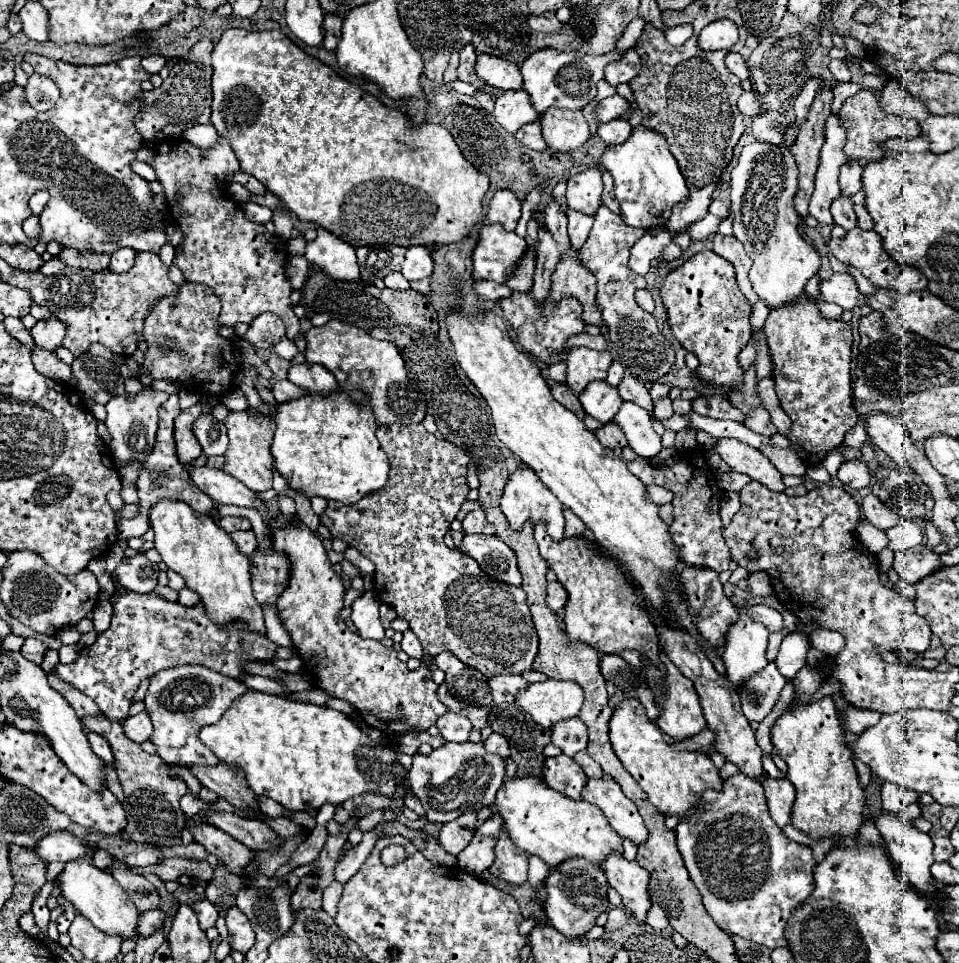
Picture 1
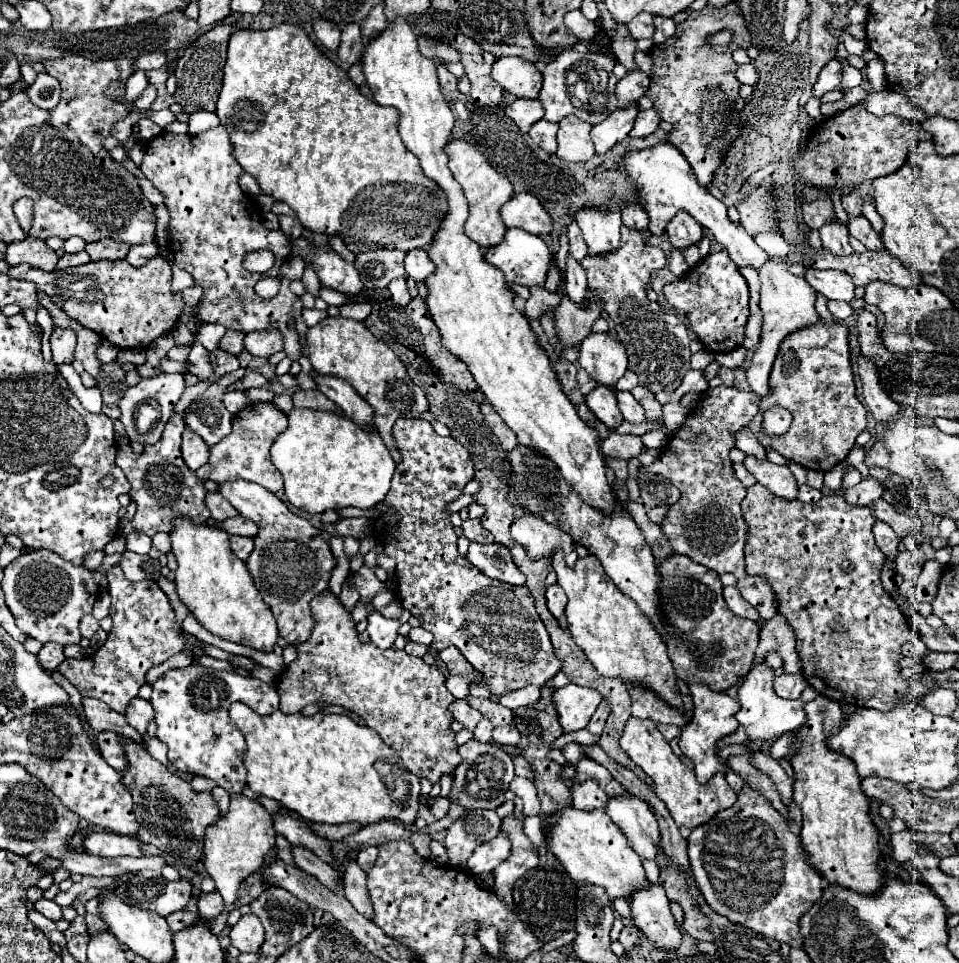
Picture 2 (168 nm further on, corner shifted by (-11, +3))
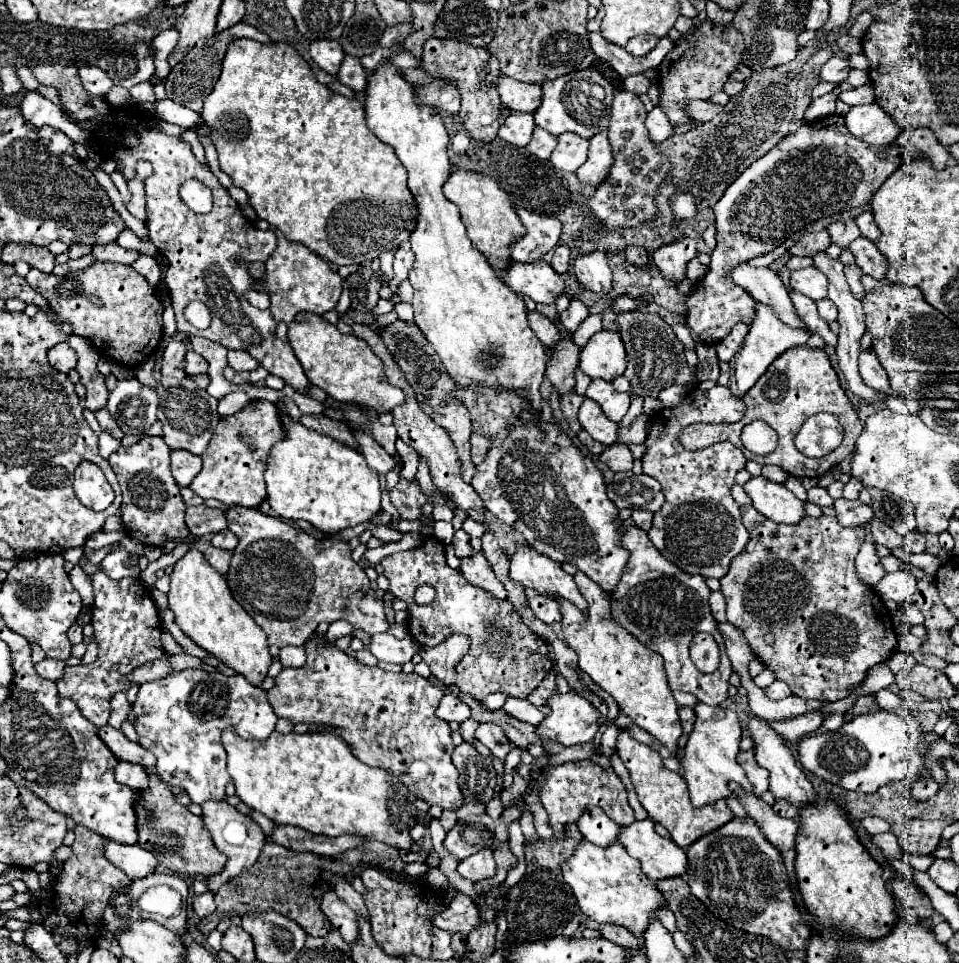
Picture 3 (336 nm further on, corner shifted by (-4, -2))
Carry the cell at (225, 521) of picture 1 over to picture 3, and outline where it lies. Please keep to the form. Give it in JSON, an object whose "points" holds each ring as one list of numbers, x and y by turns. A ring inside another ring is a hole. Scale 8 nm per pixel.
{"points":[[224,529,212,537,212,545,220,547,220,549,234,549,236,543,238,543,236,535,232,535,232,531,228,531,228,529]]}

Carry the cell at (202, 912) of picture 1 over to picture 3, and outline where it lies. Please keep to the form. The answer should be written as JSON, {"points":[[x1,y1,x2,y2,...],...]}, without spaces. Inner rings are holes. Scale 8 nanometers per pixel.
{"points":[[206,891,204,895,194,895,194,901,192,901,192,907,196,911,198,917,208,917,216,911,216,905,214,905,214,895,210,891]]}

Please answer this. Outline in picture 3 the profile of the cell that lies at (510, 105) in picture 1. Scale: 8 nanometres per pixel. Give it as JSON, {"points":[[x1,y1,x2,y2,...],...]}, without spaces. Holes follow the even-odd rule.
{"points":[[510,113,504,119,504,123,500,125,498,137,512,143,512,145,524,147,532,137,534,127,536,127,536,123,534,123,532,113]]}

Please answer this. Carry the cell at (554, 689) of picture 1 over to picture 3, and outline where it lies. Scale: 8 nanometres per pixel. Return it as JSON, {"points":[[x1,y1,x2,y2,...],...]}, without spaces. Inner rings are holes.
{"points":[[554,693,548,699,552,709,550,717,544,719,540,725,540,733,546,739,558,741,566,747,576,743,588,743,598,731,598,717,600,713,588,703,582,695,570,693]]}

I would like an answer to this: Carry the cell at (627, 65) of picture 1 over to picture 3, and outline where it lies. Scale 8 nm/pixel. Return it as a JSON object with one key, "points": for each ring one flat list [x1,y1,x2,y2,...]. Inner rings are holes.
{"points":[[618,91,612,103,612,119,608,127,608,139,614,149,614,165,610,167,608,179,598,187,598,191,588,201,592,215,608,229,616,227,636,227,640,221,650,221,656,215,652,203,656,187,666,177,670,163,654,149,644,127,646,109,636,93]]}

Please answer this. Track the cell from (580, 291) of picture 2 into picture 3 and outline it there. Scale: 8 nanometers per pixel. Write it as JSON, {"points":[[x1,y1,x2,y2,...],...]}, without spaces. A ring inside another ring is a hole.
{"points":[[570,297,570,307,568,307,564,313,560,313,560,323,562,323,562,327,564,327,566,331,574,333,576,327,588,317,588,313,590,313,588,307,586,307,580,299]]}

